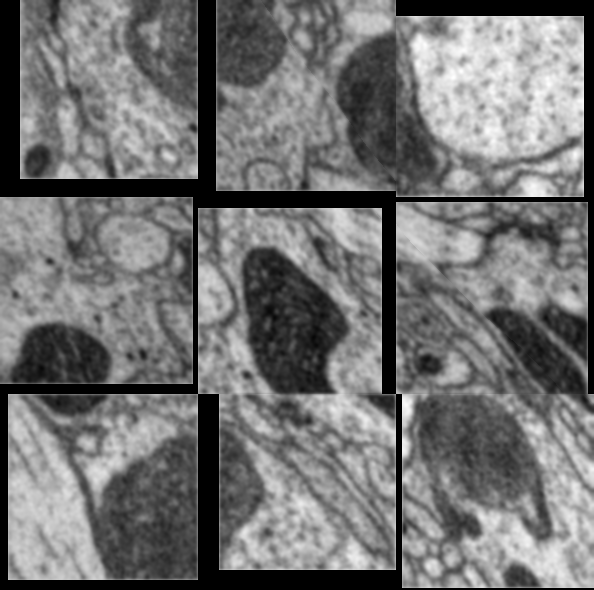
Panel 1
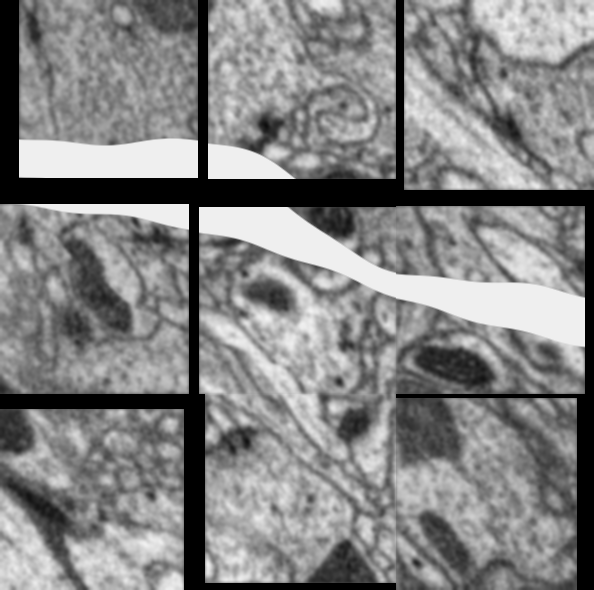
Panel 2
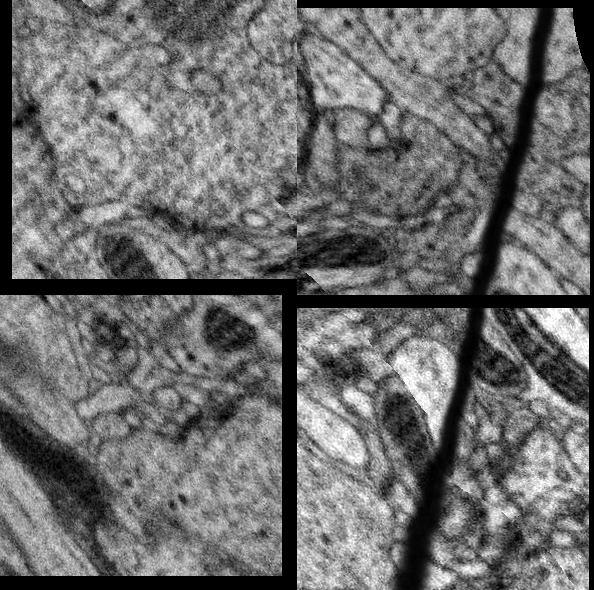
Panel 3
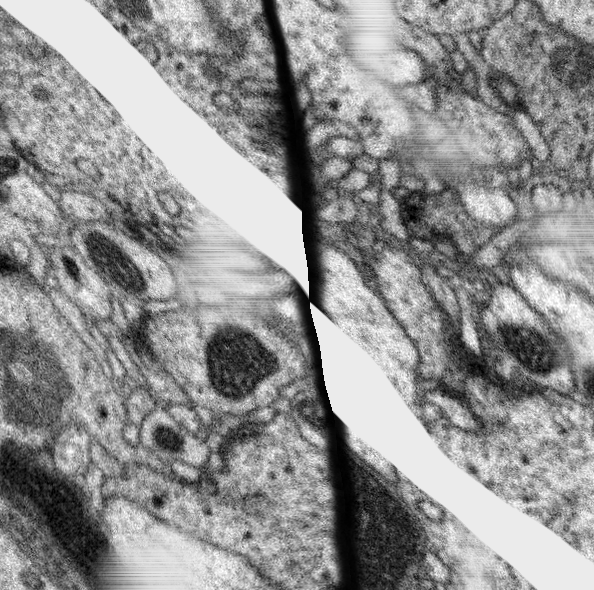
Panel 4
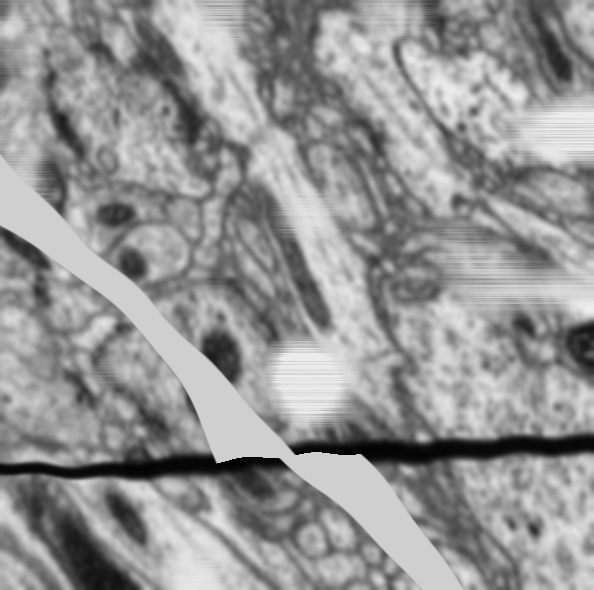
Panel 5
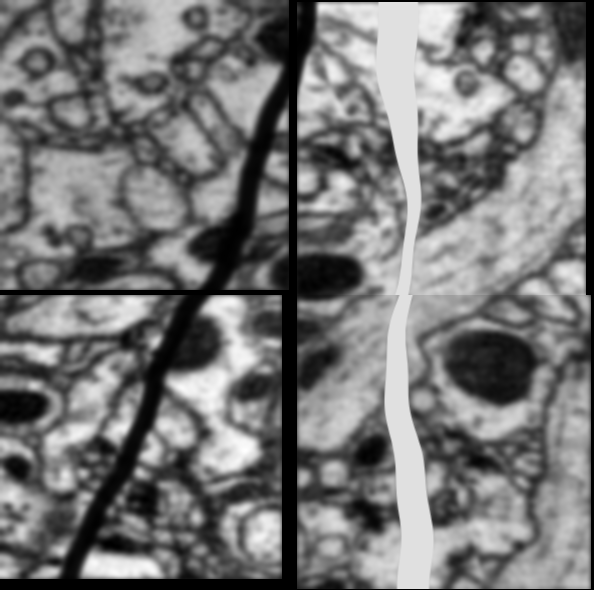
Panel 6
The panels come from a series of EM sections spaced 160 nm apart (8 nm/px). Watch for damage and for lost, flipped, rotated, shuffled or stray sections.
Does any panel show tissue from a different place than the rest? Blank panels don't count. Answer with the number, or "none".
6

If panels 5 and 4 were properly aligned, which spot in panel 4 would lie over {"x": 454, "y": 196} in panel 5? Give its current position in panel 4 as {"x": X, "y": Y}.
{"x": 429, "y": 176}

